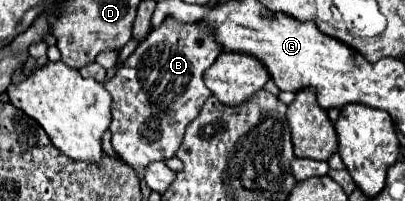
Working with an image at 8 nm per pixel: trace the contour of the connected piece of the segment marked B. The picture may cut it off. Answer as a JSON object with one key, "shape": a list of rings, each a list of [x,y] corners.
{"shape":[[[168,18],[152,30],[122,68],[104,82],[112,94],[112,148],[142,178],[142,168],[152,160],[172,158],[182,144],[186,126],[200,114],[204,102],[212,96],[204,86],[202,74],[220,54],[216,42],[200,30],[200,24],[182,24]]]}

